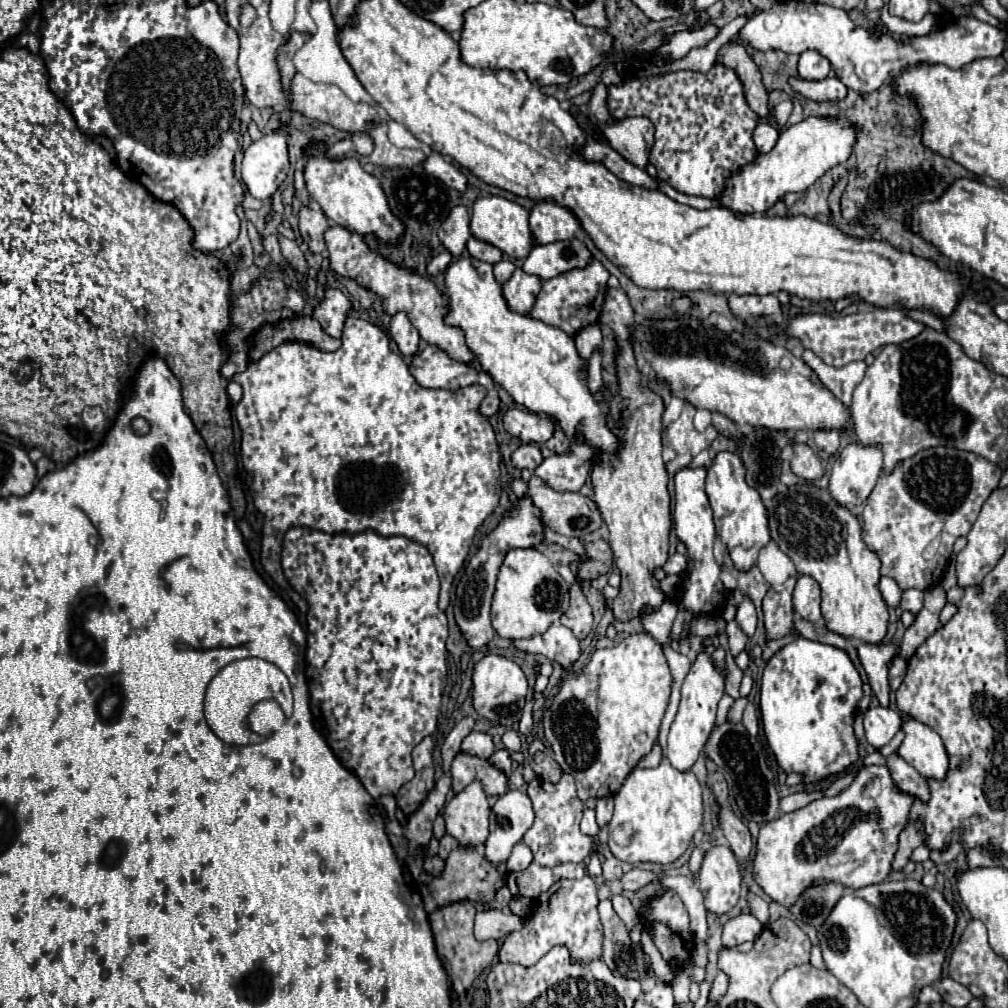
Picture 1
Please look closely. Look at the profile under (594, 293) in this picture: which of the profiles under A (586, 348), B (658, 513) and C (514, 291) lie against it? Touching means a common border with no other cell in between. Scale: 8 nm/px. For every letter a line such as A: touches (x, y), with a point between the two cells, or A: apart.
A: touches (586, 325)
B: touches (602, 305)
C: touches (536, 297)

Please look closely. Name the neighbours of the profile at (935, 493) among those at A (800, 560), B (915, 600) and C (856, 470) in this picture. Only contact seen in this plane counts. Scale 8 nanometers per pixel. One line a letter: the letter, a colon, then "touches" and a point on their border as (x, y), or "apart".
A: touches (871, 549)
B: touches (913, 588)
C: touches (873, 487)

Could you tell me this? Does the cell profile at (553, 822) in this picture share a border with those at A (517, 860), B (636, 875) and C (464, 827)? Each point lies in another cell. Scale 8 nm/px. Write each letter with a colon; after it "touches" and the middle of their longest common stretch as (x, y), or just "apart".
A: touches (528, 848)
B: apart
C: apart

